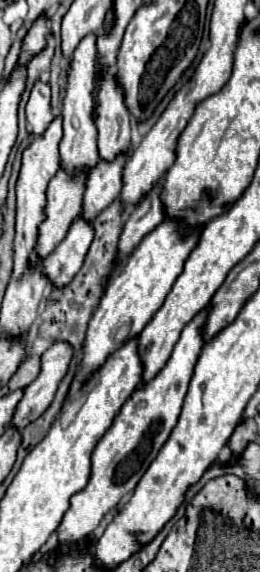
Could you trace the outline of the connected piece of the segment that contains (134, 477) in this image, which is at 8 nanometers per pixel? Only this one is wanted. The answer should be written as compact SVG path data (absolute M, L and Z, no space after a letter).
M201 309L181 331L181 337L165 363L165 367L149 381L143 381L131 397L123 403L119 415L115 417L113 425L107 429L99 445L95 447L91 455L93 471L87 487L71 497L71 507L65 513L57 533L59 533L59 547L65 543L75 543L79 539L87 539L87 535L93 533L93 529L99 525L99 521L109 513L111 507L115 507L123 495L129 495L135 491L135 485L139 483L139 477L147 471L147 465L157 457L159 449L165 445L167 437L171 435L173 427L177 425L183 399L187 395L187 387L191 381L191 373L195 367L195 361L199 359L199 353L205 345L203 339L203 327L207 323L209 309Z

